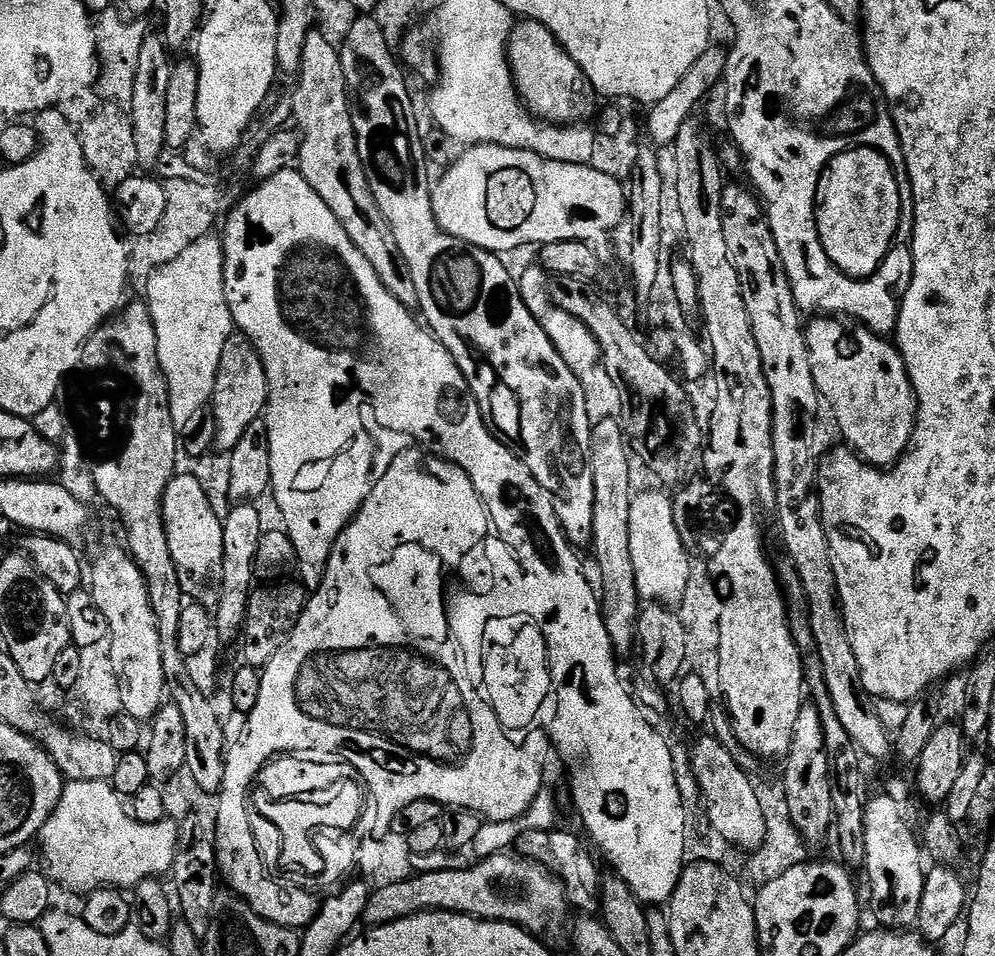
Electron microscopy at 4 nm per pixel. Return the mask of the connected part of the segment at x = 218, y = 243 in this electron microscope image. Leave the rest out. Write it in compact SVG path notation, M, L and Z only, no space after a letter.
M209 234L198 238L183 250L180 257L168 265L153 269L146 278L146 284L148 284L146 303L158 338L158 362L168 383L170 418L174 418L174 426L178 430L186 426L186 421L192 415L198 414L198 410L209 407L212 394L216 390L216 378L222 372L220 363L226 360L226 342L234 331L230 306L226 298L224 245L221 237Z

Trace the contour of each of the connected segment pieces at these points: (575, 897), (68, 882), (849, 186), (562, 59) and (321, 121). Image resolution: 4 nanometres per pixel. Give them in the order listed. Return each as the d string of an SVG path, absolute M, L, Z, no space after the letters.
M560 831L524 832L516 840L515 851L523 859L542 865L556 879L560 880L568 894L569 905L575 911L578 909L579 913L587 917L595 917L601 913L602 875L600 876L598 866L588 850L589 845L582 838L581 841L568 832Z
M69 780L64 785L62 798L54 814L50 814L38 837L40 852L44 855L43 867L59 887L61 884L72 892L87 894L109 886L117 890L135 889L144 880L164 878L171 873L178 846L179 827L175 823L172 825L170 820L165 818L157 824L143 824L133 820L125 801L113 790L109 781Z
M851 148L850 151L844 151L842 154L832 157L825 173L820 177L820 181L815 187L814 211L816 213L816 228L819 230L819 238L823 244L823 250L825 250L825 254L827 254L832 264L839 271L845 273L845 275L852 279L867 279L877 271L897 239L895 236L902 218L902 196L904 194L897 184L897 178L893 173L893 168L890 166L889 160L880 152L874 151L872 148Z
M521 19L515 25L511 35L510 63L515 85L529 112L535 119L554 125L567 125L568 120L584 104L584 88L589 87L588 77L566 54L566 50L552 37L550 30L542 26L537 20Z
M320 34L308 36L295 83L296 92L293 91L290 97L293 100L294 120L296 124L300 123L298 131L302 137L299 172L306 182L310 182L310 186L314 186L318 198L334 210L334 218L342 222L346 234L350 234L350 242L366 254L366 262L374 266L374 274L378 274L382 286L386 286L386 290L390 290L402 306L415 309L418 305L418 286L414 286L414 274L410 274L410 266L406 258L402 258L402 250L398 250L398 242L394 242L394 234L382 210L378 210L378 202L366 182L352 121L354 108L350 103L338 48L326 42Z

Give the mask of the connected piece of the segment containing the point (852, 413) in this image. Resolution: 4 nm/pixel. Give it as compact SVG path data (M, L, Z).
M820 314L815 318L817 320L807 321L804 329L804 341L808 347L810 354L810 370L814 374L814 382L816 383L816 391L820 393L823 403L832 411L832 416L836 419L836 424L840 427L840 432L844 435L843 443L851 448L865 464L872 465L873 468L889 469L892 465L900 461L901 456L908 451L908 446L912 442L912 432L916 428L916 395L914 394L914 386L908 377L908 371L904 365L904 359L900 356L900 350L896 347L891 339L885 338L876 332L872 332L865 324L857 323L853 319L841 318L839 315Z

